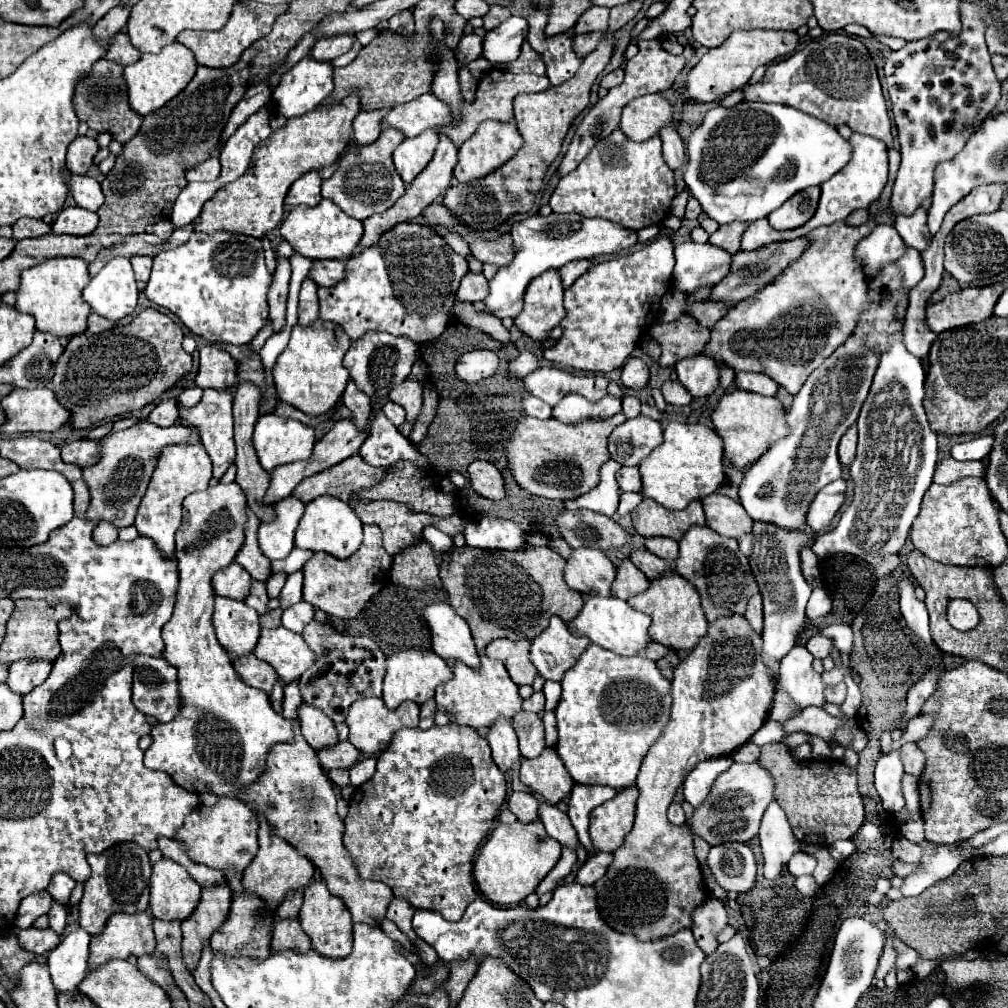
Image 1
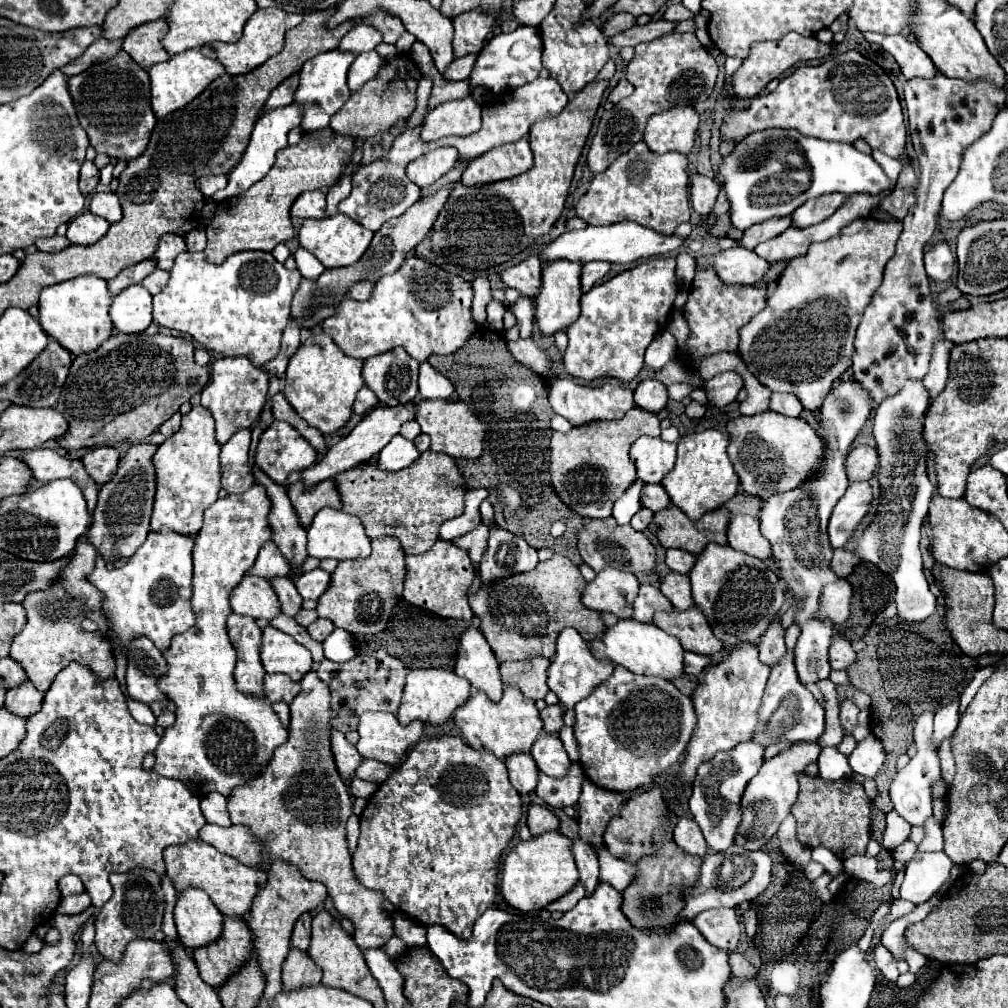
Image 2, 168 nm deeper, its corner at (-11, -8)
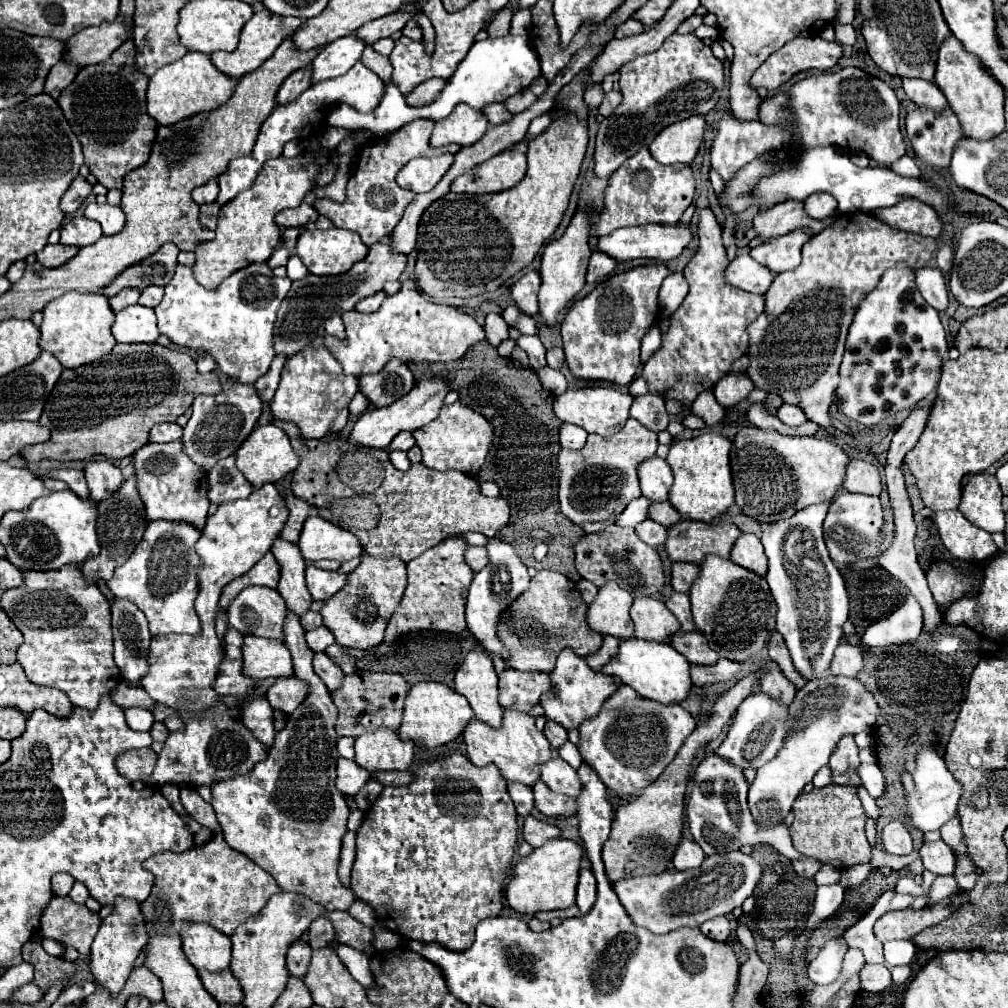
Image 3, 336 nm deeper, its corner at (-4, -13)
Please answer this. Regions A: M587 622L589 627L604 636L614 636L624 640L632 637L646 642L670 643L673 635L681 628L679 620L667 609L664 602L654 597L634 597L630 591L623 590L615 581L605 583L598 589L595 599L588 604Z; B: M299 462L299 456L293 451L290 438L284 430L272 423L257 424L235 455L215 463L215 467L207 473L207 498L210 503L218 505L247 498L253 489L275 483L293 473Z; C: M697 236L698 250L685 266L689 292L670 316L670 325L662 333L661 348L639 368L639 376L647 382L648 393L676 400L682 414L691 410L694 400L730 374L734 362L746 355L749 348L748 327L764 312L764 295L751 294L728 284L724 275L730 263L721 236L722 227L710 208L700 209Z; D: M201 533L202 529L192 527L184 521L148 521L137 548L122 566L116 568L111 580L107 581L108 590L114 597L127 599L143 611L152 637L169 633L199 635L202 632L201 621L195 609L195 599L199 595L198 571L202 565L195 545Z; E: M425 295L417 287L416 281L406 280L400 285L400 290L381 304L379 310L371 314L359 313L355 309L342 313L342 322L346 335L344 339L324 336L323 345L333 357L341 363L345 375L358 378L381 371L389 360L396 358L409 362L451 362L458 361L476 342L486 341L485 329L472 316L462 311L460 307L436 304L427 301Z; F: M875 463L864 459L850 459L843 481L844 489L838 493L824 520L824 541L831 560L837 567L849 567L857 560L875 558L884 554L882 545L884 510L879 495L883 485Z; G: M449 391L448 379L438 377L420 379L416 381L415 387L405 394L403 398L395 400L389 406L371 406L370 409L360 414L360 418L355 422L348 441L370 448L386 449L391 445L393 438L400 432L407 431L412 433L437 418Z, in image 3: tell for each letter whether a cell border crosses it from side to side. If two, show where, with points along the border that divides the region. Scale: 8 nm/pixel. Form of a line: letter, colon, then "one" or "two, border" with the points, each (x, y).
A: two, border (634, 597), (629, 608), (629, 617), (633, 624), (634, 636)
B: two, border (235, 455), (236, 467), (253, 488)
C: one
D: one
E: one
F: two, border (843, 490), (876, 495), (878, 497)
G: one

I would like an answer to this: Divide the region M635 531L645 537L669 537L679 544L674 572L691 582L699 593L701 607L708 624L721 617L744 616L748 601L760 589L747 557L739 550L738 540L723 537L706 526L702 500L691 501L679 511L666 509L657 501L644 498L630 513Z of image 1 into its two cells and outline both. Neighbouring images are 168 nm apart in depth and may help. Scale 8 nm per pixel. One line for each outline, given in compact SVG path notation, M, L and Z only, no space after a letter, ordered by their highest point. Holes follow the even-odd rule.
M644 498L630 513L635 531L645 537L669 537L678 542L694 525L706 525L702 500L691 501L679 511L666 509L657 501Z
M694 525L678 541L679 555L674 572L691 582L699 593L708 624L721 617L744 616L748 601L760 589L747 557L739 550L738 540L723 537L706 525Z

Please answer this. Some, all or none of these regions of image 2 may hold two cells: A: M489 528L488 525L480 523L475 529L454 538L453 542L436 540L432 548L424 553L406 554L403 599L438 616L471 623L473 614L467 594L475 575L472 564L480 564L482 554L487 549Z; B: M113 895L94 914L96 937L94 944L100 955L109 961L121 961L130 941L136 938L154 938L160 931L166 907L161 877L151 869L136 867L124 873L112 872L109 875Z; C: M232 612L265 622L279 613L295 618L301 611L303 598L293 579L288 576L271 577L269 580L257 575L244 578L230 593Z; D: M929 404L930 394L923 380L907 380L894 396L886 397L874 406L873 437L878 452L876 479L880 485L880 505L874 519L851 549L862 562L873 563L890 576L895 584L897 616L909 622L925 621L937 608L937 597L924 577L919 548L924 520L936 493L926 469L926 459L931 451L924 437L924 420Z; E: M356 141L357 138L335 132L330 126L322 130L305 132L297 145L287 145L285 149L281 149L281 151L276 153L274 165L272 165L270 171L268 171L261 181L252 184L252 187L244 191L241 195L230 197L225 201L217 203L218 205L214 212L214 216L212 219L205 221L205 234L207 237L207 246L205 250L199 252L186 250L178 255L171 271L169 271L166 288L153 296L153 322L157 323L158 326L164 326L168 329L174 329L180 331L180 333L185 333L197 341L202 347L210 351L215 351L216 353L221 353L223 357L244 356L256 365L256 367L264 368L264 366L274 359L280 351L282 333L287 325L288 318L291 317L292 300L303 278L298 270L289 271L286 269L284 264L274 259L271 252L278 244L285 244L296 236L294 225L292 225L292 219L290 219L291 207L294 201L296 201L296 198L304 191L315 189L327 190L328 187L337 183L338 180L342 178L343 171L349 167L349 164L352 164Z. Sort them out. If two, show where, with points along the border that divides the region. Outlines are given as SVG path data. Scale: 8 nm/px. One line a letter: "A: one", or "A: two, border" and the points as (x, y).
A: two, border (452, 543), (461, 548), (472, 562)
B: one
C: two, border (269, 580), (268, 582), (275, 592), (281, 611)
D: one
E: two, border (204, 251), (204, 256), (212, 263), (221, 263), (232, 252), (241, 250), (270, 252)

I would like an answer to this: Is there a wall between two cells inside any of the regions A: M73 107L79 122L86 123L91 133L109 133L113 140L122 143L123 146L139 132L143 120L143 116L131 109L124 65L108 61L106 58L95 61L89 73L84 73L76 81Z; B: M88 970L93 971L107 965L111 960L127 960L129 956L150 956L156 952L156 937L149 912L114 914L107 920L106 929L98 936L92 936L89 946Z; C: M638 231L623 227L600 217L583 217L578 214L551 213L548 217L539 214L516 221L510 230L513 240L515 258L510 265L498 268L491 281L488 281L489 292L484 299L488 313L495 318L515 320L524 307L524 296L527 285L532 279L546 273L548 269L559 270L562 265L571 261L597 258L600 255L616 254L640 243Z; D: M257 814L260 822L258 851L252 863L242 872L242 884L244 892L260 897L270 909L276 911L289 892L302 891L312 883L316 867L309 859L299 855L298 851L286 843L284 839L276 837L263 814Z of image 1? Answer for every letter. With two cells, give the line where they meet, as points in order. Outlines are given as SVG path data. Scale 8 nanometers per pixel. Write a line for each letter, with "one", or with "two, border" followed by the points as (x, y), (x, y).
A: one
B: one
C: one
D: one

